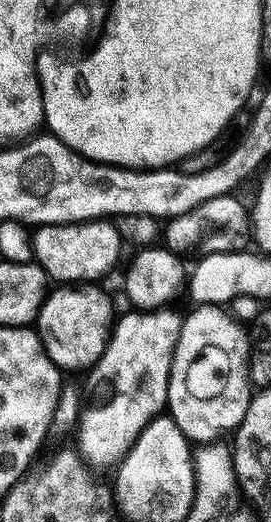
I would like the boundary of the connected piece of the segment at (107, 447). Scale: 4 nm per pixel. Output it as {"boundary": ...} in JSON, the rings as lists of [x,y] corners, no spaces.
{"boundary":[[[129,309],[122,319],[120,316],[114,322],[105,352],[88,372],[97,392],[93,404],[81,415],[79,449],[92,464],[110,468],[119,464],[146,424],[166,410],[177,331],[161,331],[160,321],[149,319],[149,315],[145,309]]]}

